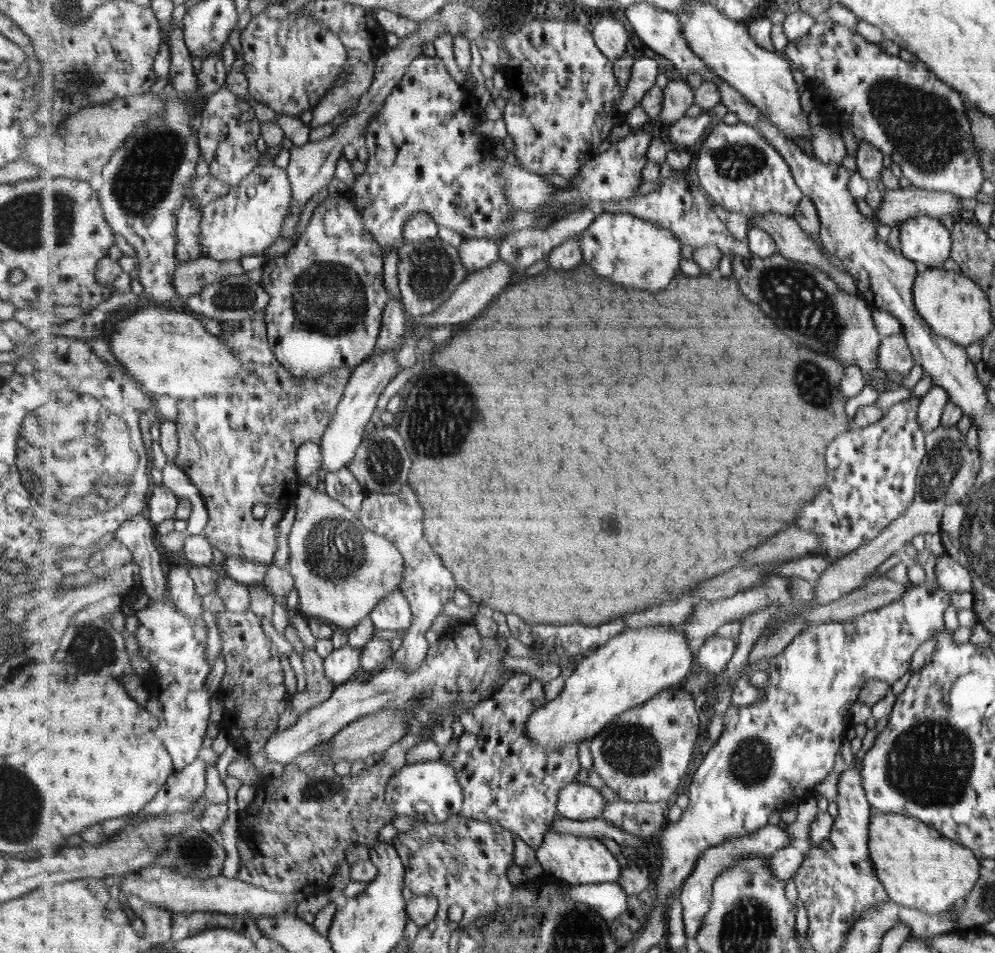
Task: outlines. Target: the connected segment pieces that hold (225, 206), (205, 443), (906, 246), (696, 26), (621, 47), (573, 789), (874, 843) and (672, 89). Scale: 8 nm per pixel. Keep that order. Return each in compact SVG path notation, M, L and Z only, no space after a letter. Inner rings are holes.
M273 164L257 165L238 185L222 191L222 196L202 208L202 251L205 257L220 261L241 261L248 256L259 256L271 248L284 231L286 218L290 215L294 200L290 176L286 168Z
M252 318L220 323L223 333L219 338L230 344L248 372L244 380L239 378L233 388L234 393L181 399L181 410L175 421L178 426L179 454L172 463L191 478L205 499L210 516L205 533L210 544L222 554L244 556L253 563L271 565L278 550L281 522L287 509L295 503L301 487L296 470L298 450L305 442L323 441L354 370L351 367L334 368L317 379L295 376L279 362L271 348L268 326L264 320Z
M919 215L907 218L898 226L898 250L903 253L907 260L921 262L929 269L941 268L942 262L950 255L951 243L950 232L937 217Z
M691 2L688 7L685 7L682 12L688 17L686 22L683 22L683 28L685 28L686 39L689 40L690 47L694 49L695 53L699 54L699 57L703 58L703 61L707 62L707 67L711 69L717 76L727 81L733 88L737 88L739 92L743 93L761 112L764 112L785 134L794 141L799 138L807 138L810 141L811 128L809 127L808 117L803 115L803 108L801 108L801 96L799 95L799 88L797 88L797 82L793 80L791 70L793 65L787 58L778 56L775 51L765 50L762 46L759 46L755 39L751 36L749 25L743 24L742 21L731 20L724 12L721 12L714 4L707 2Z
M604 13L593 31L596 44L610 60L617 61L627 53L629 32L623 21L619 22L611 13Z
M575 781L562 789L558 814L578 821L598 819L604 816L607 804L605 796L597 788Z
M874 813L870 824L869 848L878 878L885 886L888 902L923 913L937 914L950 911L967 897L979 878L979 862L975 860L974 852L971 849L949 840L937 829L913 817Z
M671 80L664 88L665 100L661 118L664 122L674 124L685 117L685 112L695 104L694 89L686 80Z

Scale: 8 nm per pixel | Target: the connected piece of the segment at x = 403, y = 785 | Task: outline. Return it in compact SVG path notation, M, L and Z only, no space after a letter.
M445 759L408 764L402 768L387 785L387 804L397 815L416 818L418 822L440 823L452 814L461 812L464 805L463 785L459 782L457 771Z

